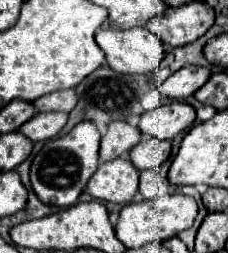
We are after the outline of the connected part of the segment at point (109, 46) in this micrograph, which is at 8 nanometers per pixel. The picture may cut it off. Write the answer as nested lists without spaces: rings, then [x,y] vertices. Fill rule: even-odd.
[[[134,27],[130,31],[100,29],[96,43],[104,51],[108,67],[124,75],[154,73],[164,55],[162,43],[146,27]]]

